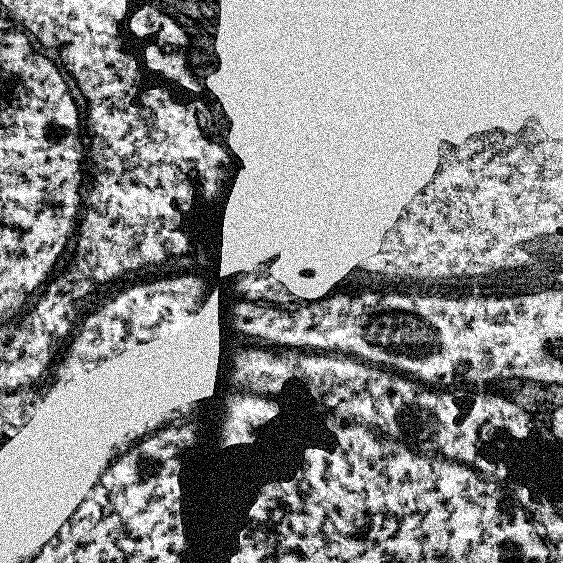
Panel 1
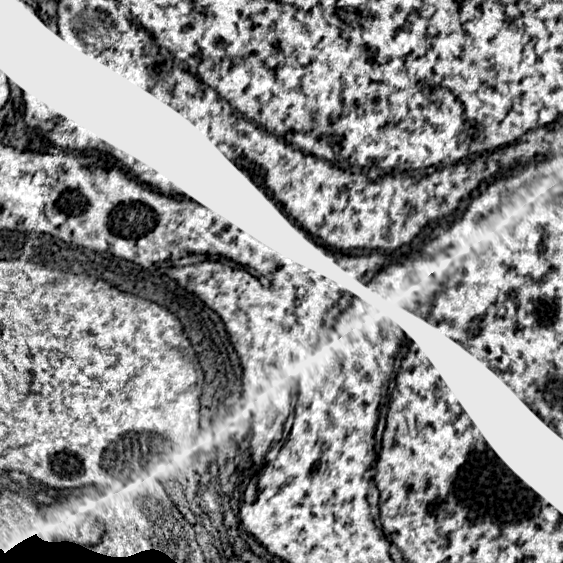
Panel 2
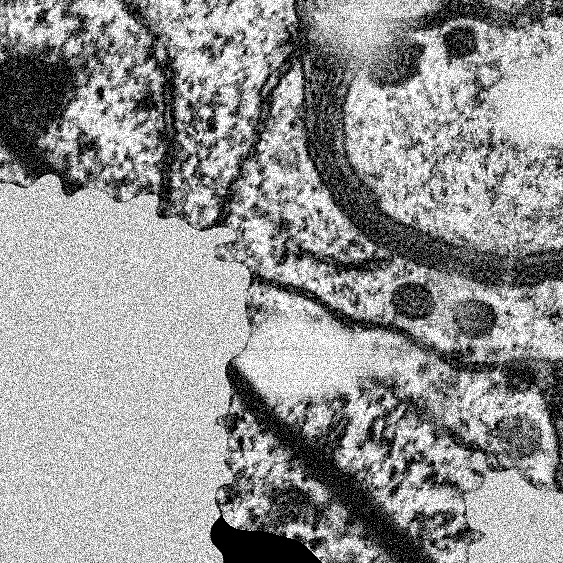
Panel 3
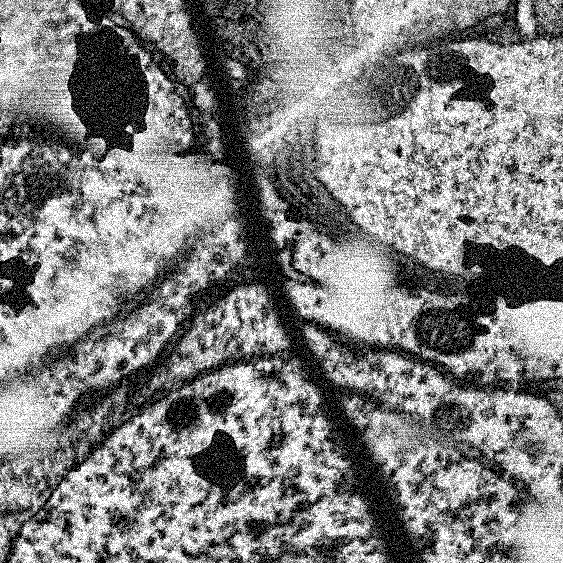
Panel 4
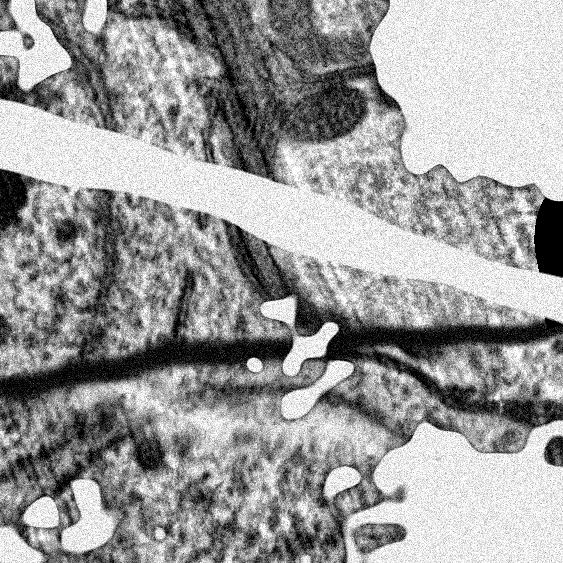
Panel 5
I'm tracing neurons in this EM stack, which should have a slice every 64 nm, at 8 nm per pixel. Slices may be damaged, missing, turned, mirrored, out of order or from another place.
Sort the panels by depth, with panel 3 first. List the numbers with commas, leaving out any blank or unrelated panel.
3, 2, 5, 4, 1

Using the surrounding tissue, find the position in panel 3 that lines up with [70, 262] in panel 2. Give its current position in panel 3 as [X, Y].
[467, 264]

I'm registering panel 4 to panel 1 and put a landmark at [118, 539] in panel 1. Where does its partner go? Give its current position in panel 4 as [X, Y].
[135, 479]

